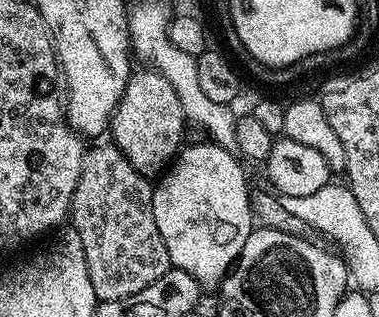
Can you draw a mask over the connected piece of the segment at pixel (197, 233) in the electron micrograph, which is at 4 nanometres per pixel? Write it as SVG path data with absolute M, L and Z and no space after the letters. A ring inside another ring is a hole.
M186 144L178 152L172 164L164 170L160 178L162 181L153 185L153 214L155 227L159 227L159 235L163 239L163 247L167 247L170 266L187 271L197 281L217 283L230 272L255 224L250 205L251 189L245 182L246 166L226 146L208 144Z

